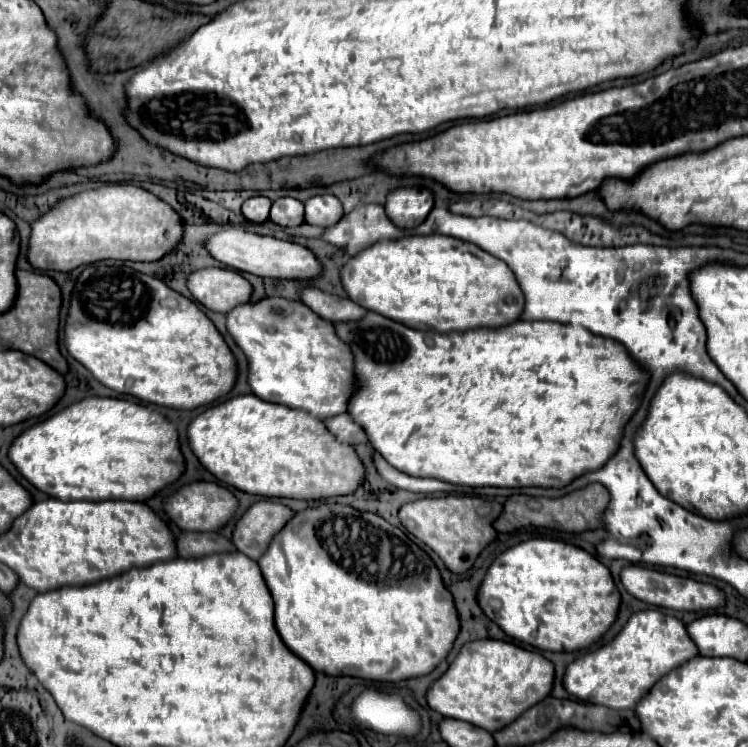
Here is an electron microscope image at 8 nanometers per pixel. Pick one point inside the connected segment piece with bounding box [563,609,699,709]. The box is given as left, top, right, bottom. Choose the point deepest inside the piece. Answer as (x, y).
(618, 675)

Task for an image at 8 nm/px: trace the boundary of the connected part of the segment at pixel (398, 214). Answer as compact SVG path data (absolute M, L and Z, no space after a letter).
M395 189L387 197L385 213L401 229L411 229L425 221L427 213L433 209L433 193L427 189Z

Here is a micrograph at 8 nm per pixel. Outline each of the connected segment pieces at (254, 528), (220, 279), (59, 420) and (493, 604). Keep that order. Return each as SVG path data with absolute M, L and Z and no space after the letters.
M259 501L249 507L249 511L237 521L233 531L233 543L235 547L257 561L269 547L271 539L295 517L295 511L271 501L271 513L269 513L269 501Z
M207 267L189 275L187 287L193 297L209 311L227 313L251 299L251 283L237 271L225 267Z
M89 397L27 429L9 449L9 459L39 491L61 501L147 501L185 471L177 427L145 405Z
M529 539L495 559L481 583L479 605L509 637L541 651L571 653L591 647L611 629L621 593L611 571L587 551L555 539Z

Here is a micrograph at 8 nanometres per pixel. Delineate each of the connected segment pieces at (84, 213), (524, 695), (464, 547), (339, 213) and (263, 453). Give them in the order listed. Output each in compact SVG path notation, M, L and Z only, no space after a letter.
M107 185L65 199L31 227L31 265L63 273L105 259L159 261L183 241L181 215L169 203L135 185Z
M485 639L465 645L447 673L427 693L431 709L451 719L463 719L487 731L507 727L523 711L543 701L553 689L555 667L541 653L527 651L509 641Z
M425 497L413 503L405 503L399 511L399 519L409 533L429 545L453 573L465 573L473 567L479 553L497 537L493 521L501 515L499 503L487 503L479 497Z
M317 195L305 203L305 221L327 229L343 217L343 207L335 195Z
M239 395L201 413L189 425L189 443L197 459L223 483L261 497L327 499L355 493L365 481L365 465L353 445L339 441L325 423L299 409L269 403L257 395Z

